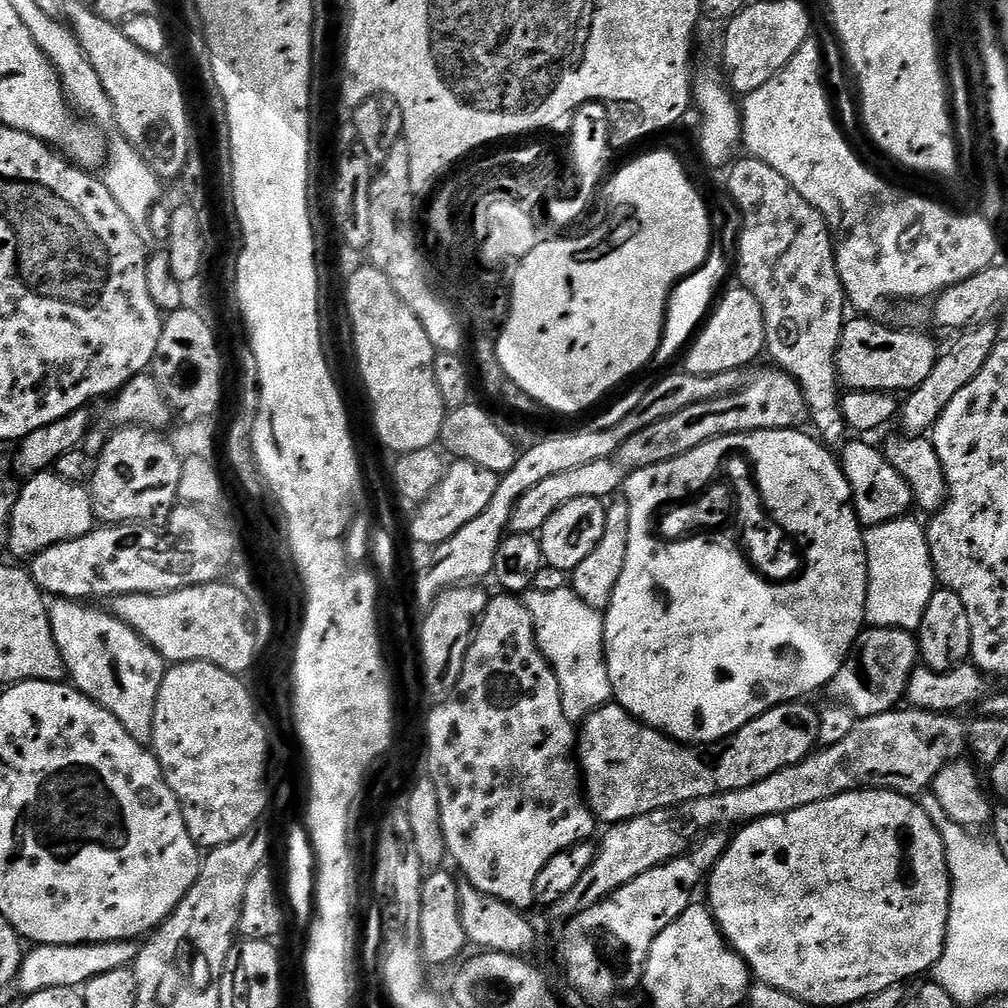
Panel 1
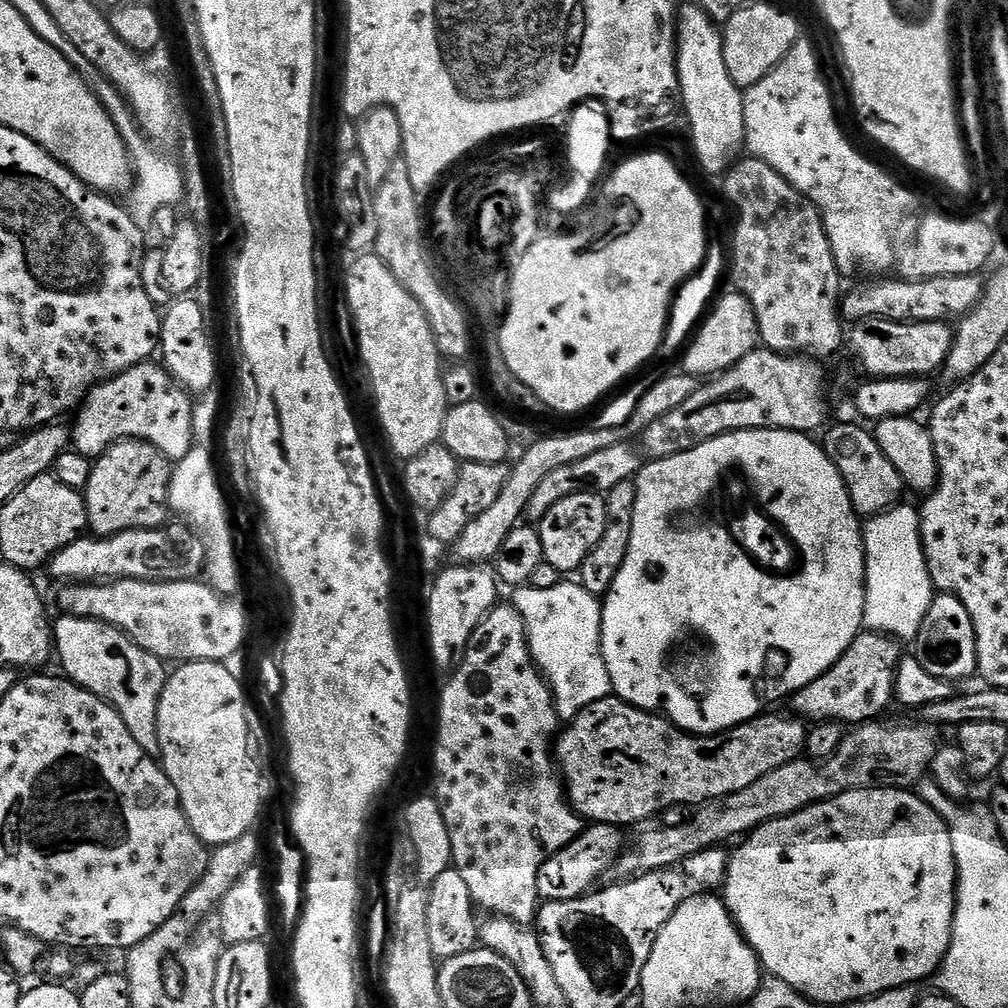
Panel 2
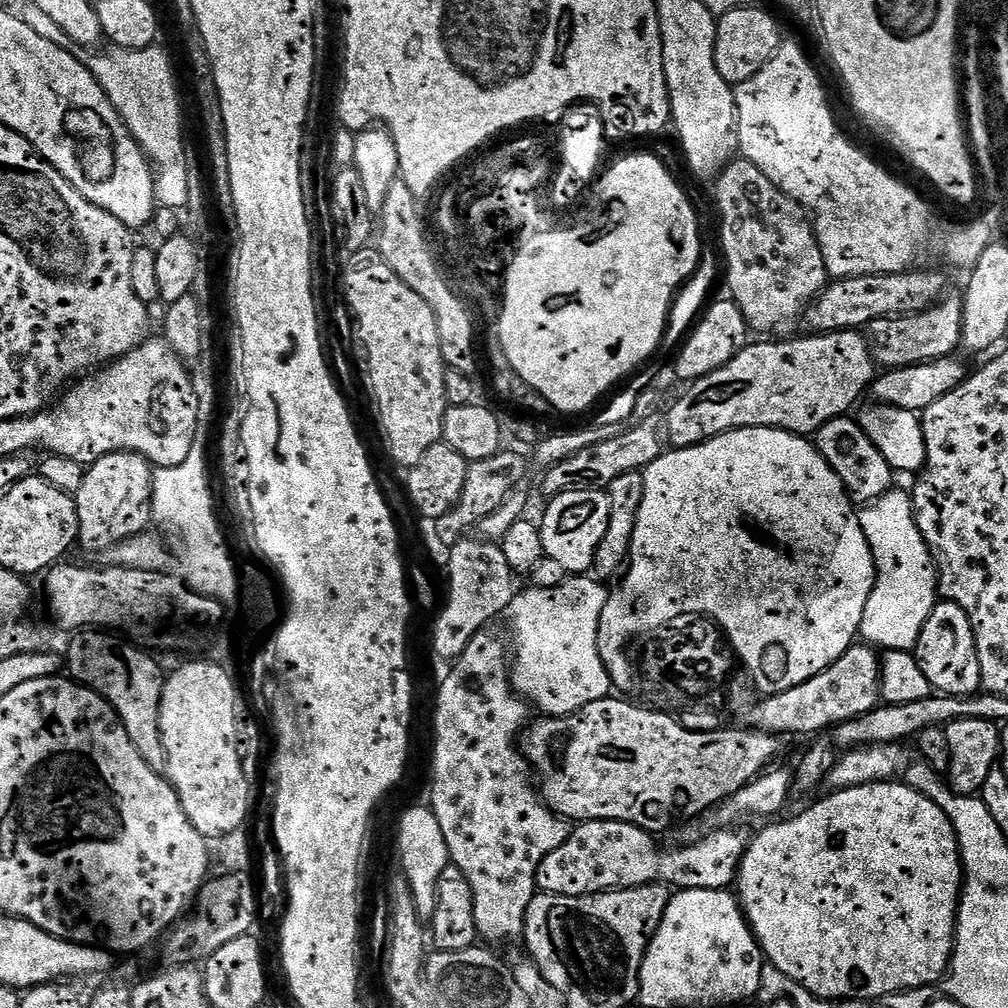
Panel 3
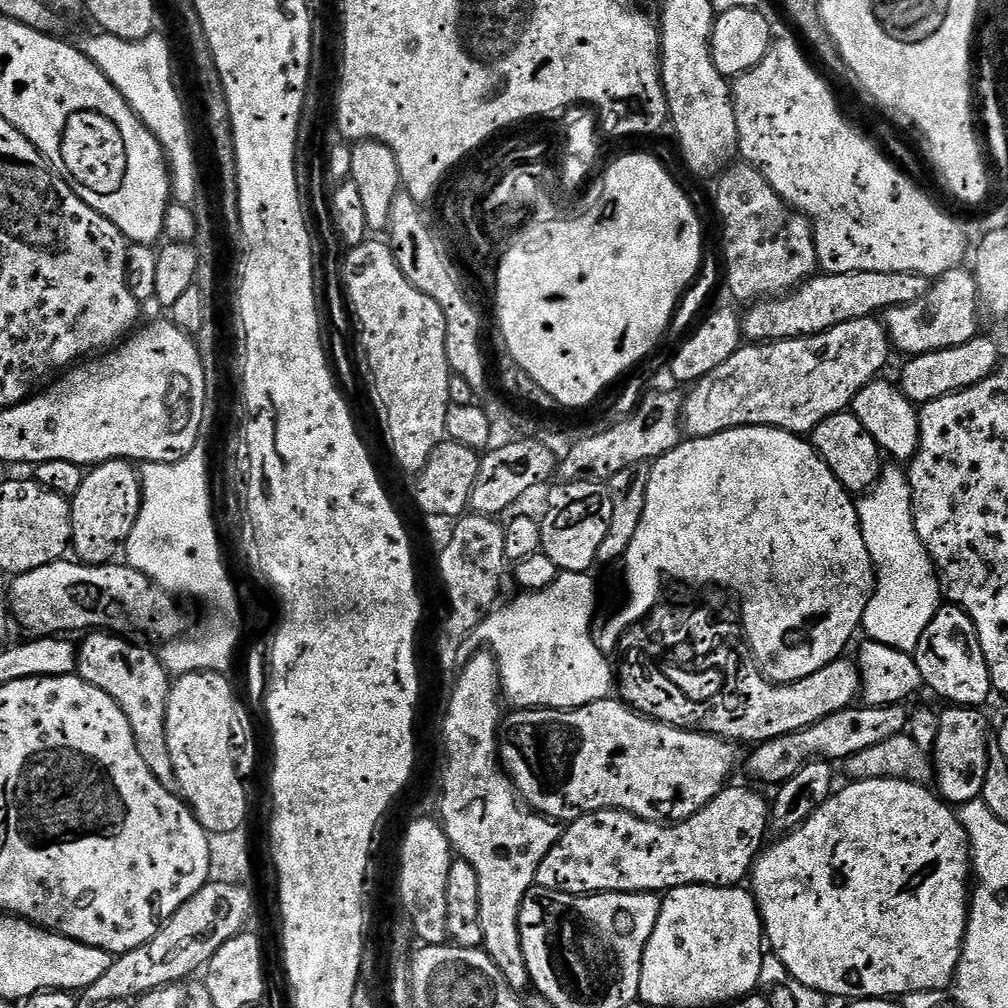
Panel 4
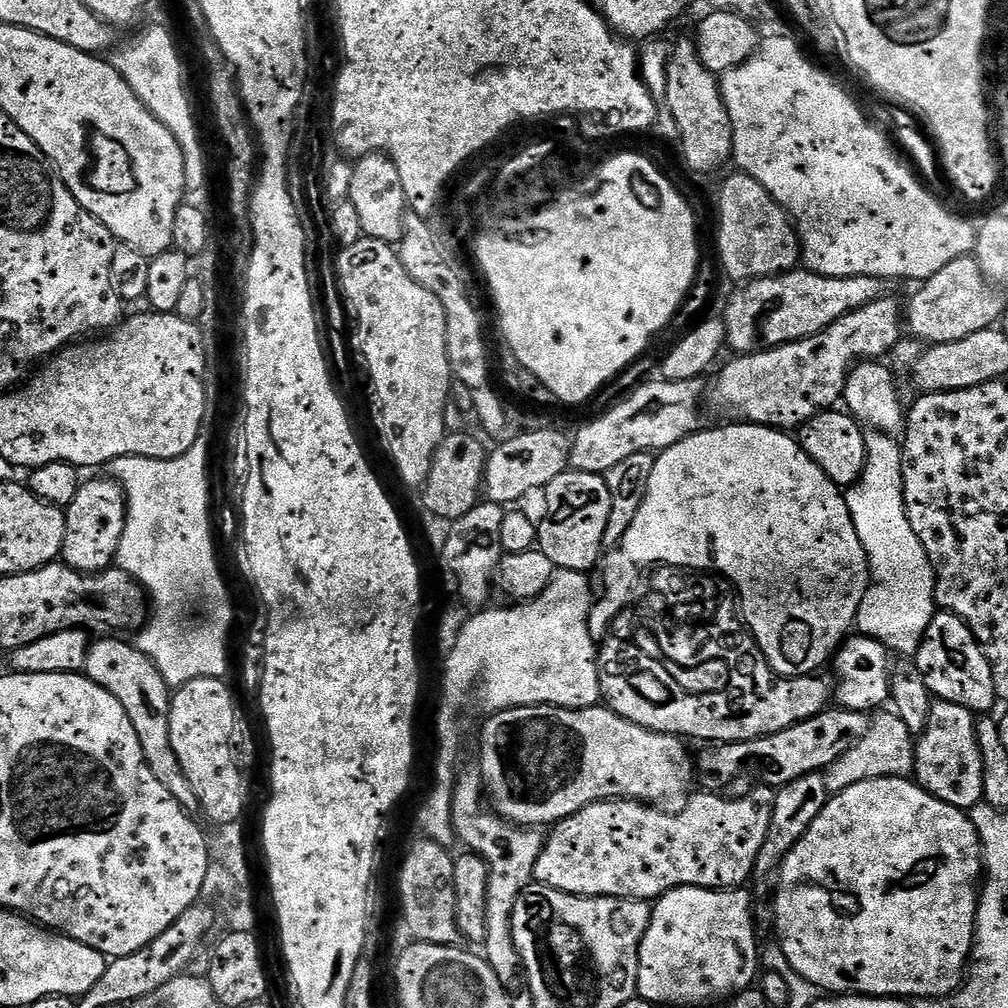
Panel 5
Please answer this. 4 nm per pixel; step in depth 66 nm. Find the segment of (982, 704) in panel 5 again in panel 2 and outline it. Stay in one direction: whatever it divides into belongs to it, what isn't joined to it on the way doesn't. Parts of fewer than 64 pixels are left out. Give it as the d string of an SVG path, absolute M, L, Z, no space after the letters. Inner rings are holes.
M940 594L933 599L916 635L914 647L916 660L922 662L922 666L926 666L926 671L934 674L934 678L959 682L967 676L977 675L974 622L970 622L970 614L957 596Z

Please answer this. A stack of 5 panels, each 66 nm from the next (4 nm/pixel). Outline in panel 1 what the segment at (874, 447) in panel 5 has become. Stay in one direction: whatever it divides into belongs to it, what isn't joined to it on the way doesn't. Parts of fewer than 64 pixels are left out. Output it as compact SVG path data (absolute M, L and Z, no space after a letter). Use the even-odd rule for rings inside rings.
M901 518L891 520L882 526L864 528L864 545L868 559L868 601L864 611L867 623L874 628L907 628L919 629L922 614L926 614L926 606L933 592L937 591L938 581L932 565L932 555L928 545L928 533L923 523Z

